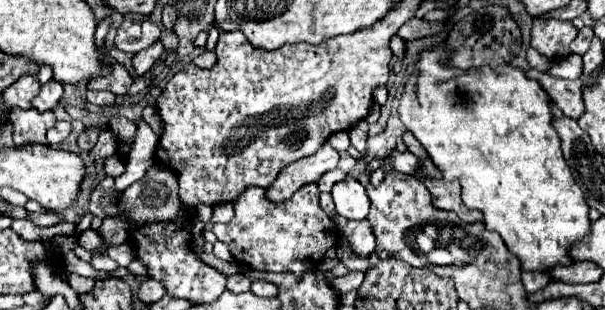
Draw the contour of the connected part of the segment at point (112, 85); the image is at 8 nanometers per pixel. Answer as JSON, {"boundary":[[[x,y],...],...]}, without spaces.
{"boundary":[[[114,63],[114,73],[110,77],[100,77],[100,79],[90,81],[88,89],[108,89],[114,95],[126,95],[132,83],[134,83],[134,79],[126,71],[126,67],[120,63]]]}

